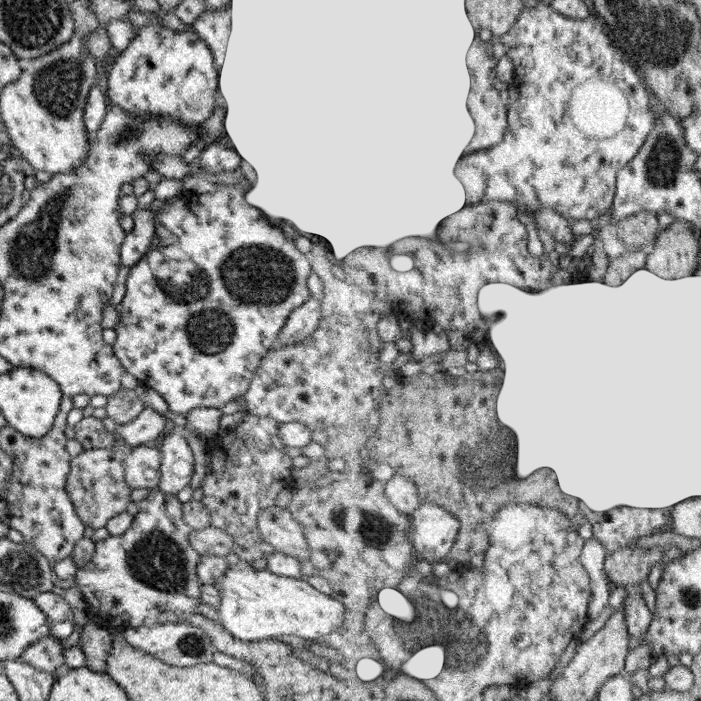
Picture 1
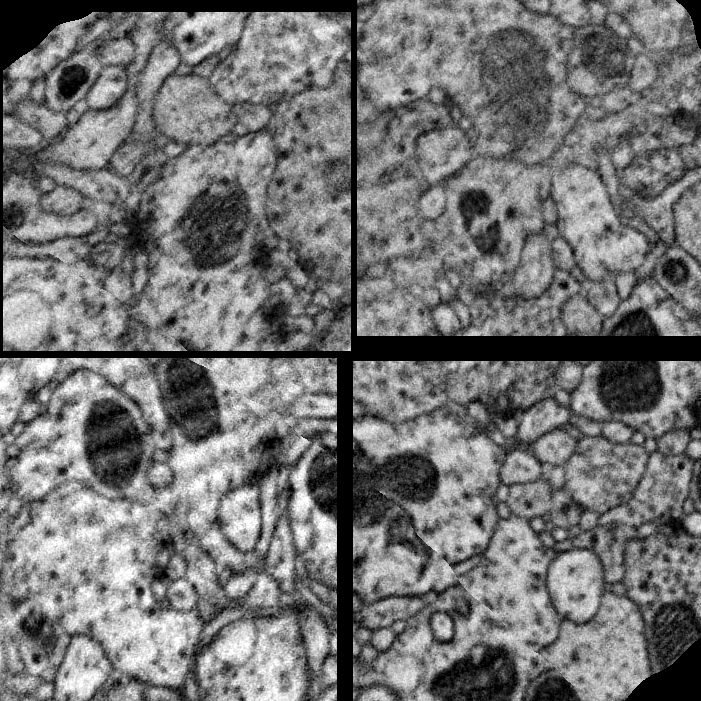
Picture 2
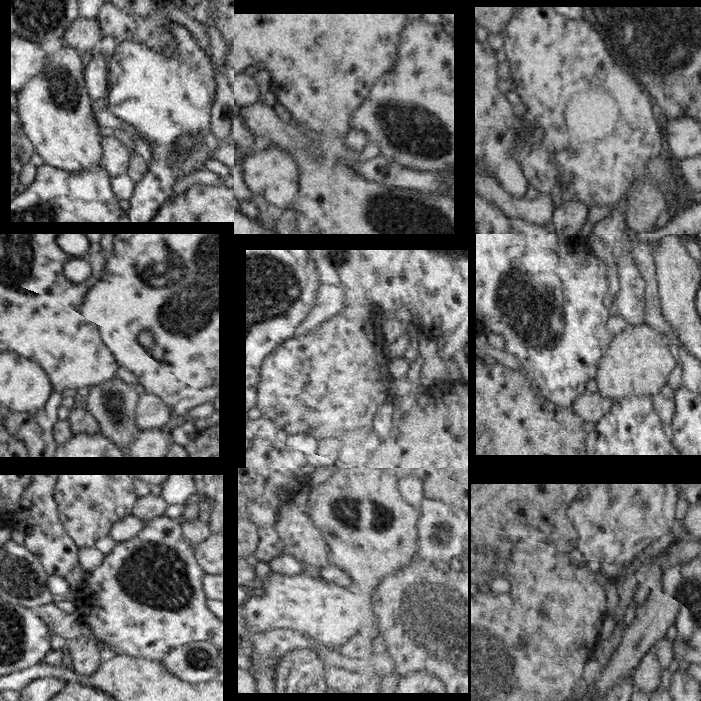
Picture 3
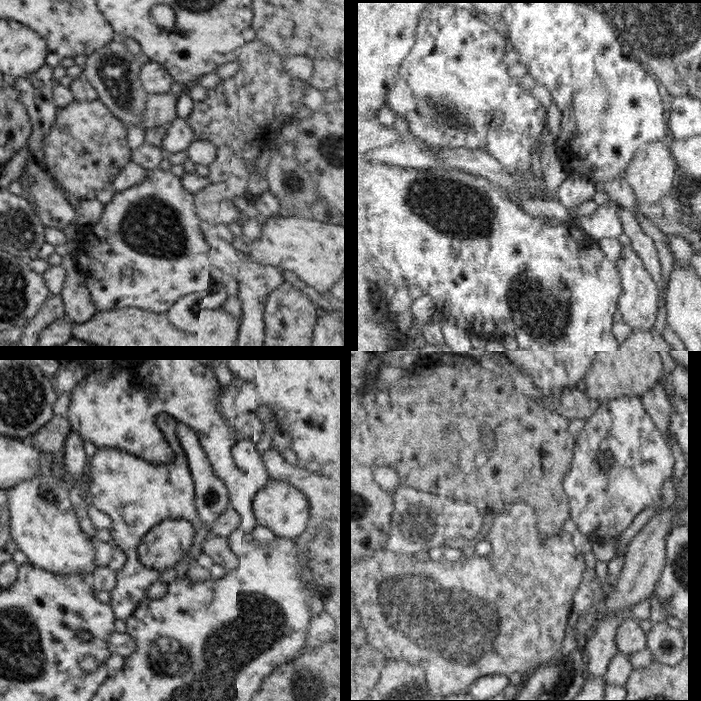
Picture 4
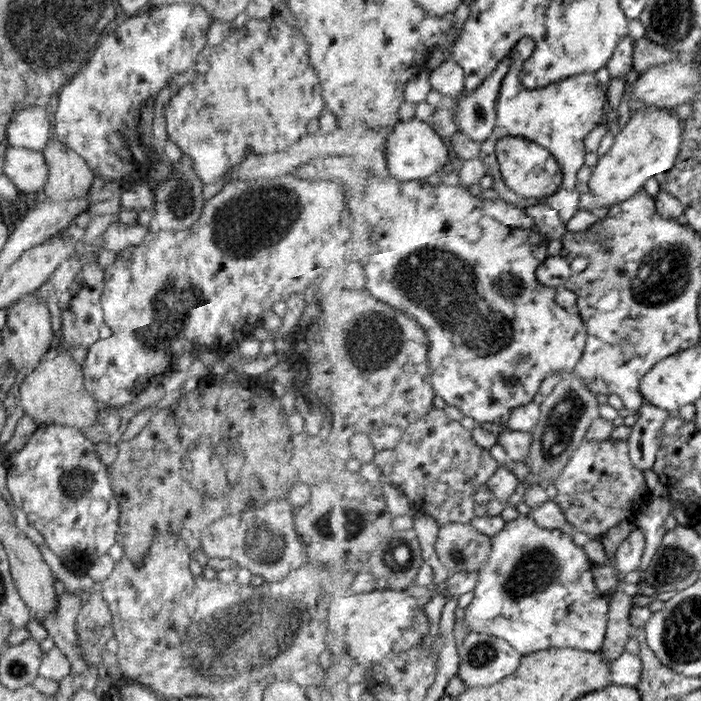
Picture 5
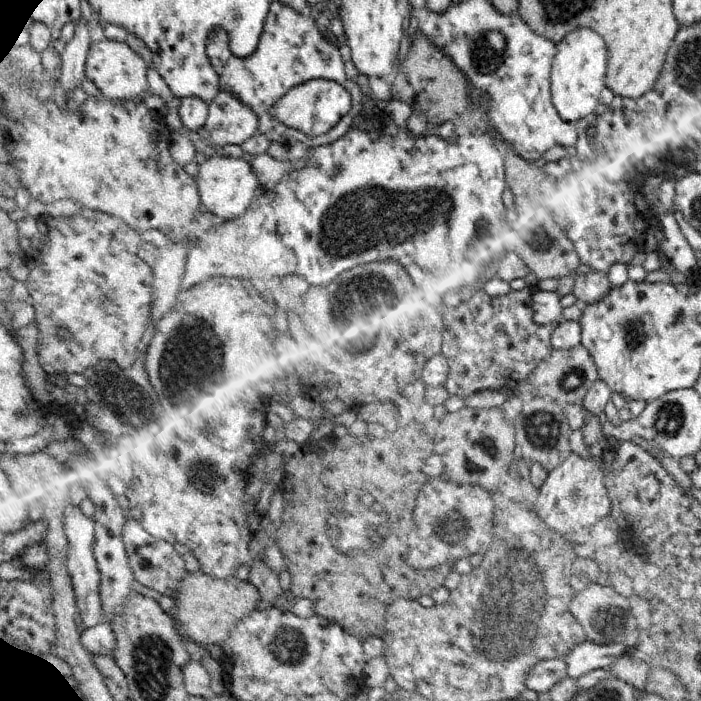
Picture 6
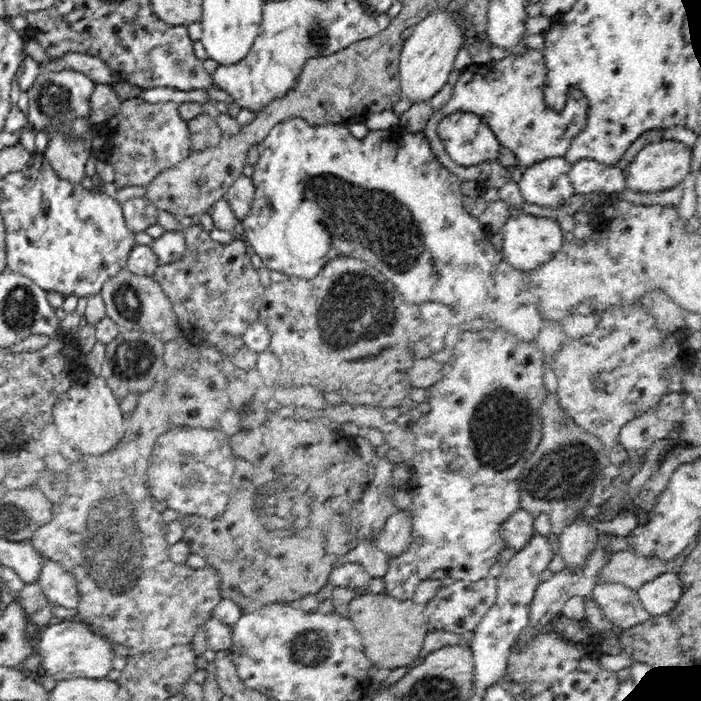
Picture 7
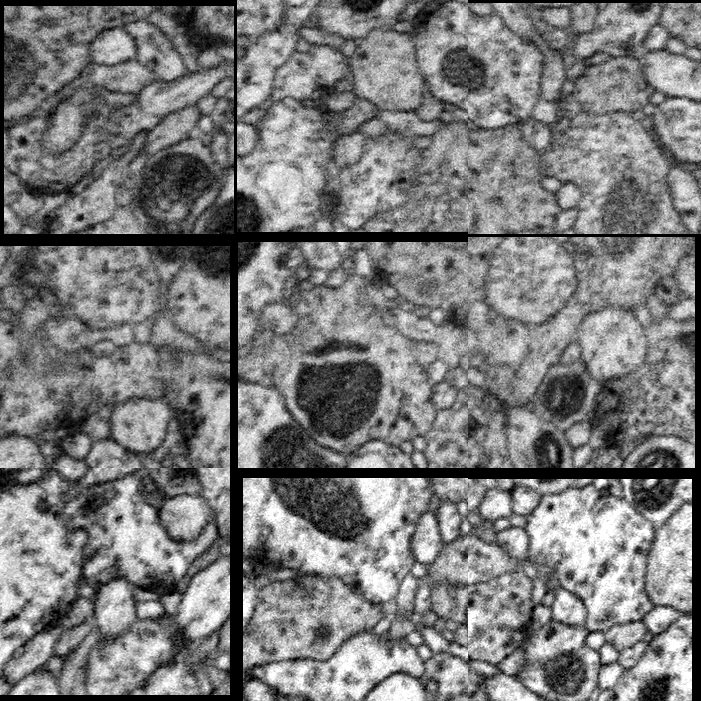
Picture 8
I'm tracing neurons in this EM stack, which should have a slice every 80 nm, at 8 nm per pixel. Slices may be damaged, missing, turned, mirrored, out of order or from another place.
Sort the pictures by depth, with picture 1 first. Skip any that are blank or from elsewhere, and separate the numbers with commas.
1, 2, 3, 4, 5, 6, 7, 8

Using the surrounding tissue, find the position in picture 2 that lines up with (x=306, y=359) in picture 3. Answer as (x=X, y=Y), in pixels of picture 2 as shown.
(x=369, y=391)

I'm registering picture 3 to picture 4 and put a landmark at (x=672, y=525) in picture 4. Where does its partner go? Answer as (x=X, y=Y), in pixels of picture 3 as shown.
(x=675, y=557)

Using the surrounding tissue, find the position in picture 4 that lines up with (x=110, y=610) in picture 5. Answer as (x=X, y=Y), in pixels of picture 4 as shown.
(x=572, y=587)

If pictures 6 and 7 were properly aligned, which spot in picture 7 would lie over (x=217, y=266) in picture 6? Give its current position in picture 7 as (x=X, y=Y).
(x=509, y=319)

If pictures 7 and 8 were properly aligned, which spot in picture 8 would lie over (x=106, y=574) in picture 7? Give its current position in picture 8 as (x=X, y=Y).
(x=642, y=196)

